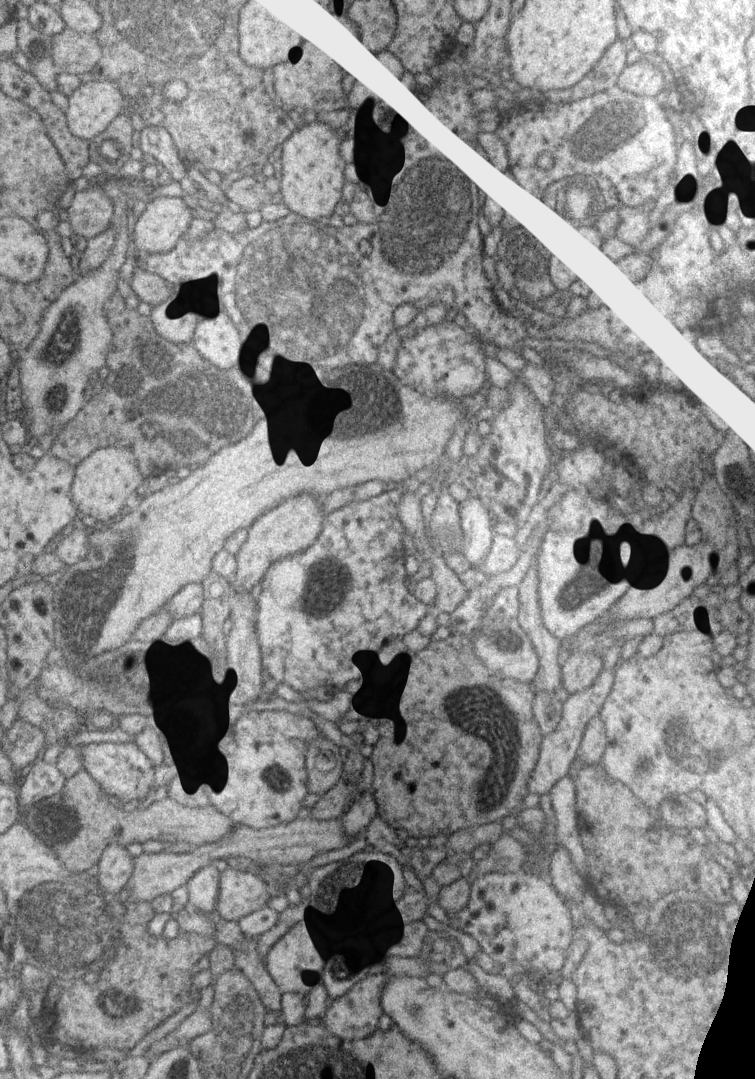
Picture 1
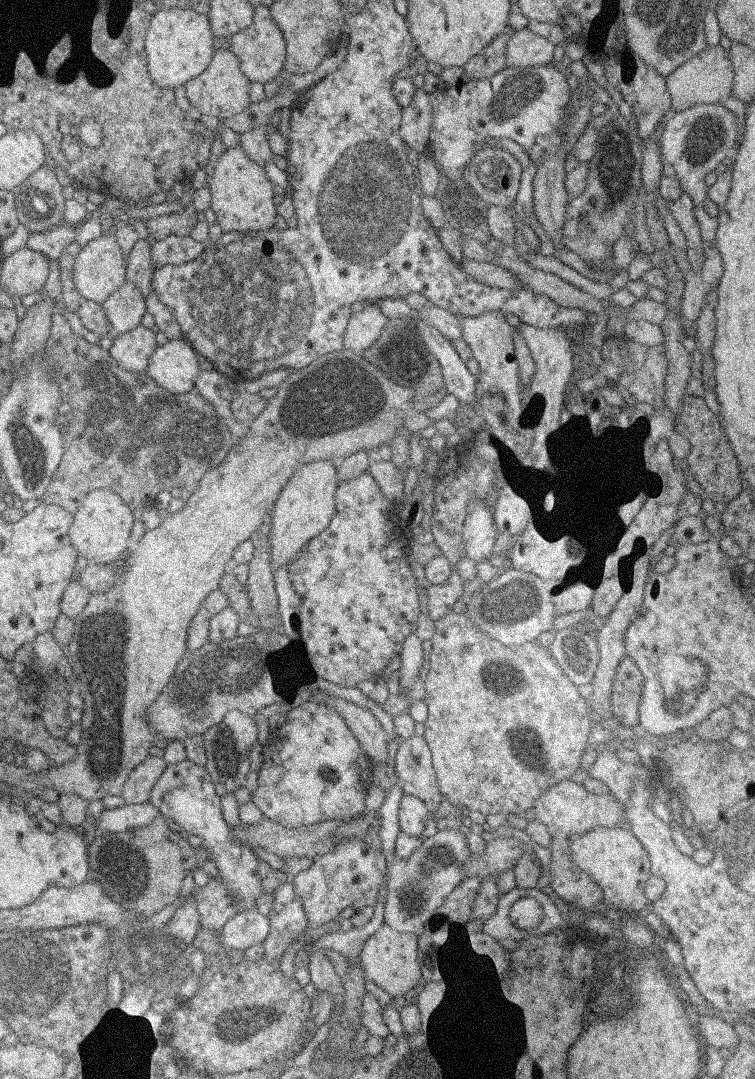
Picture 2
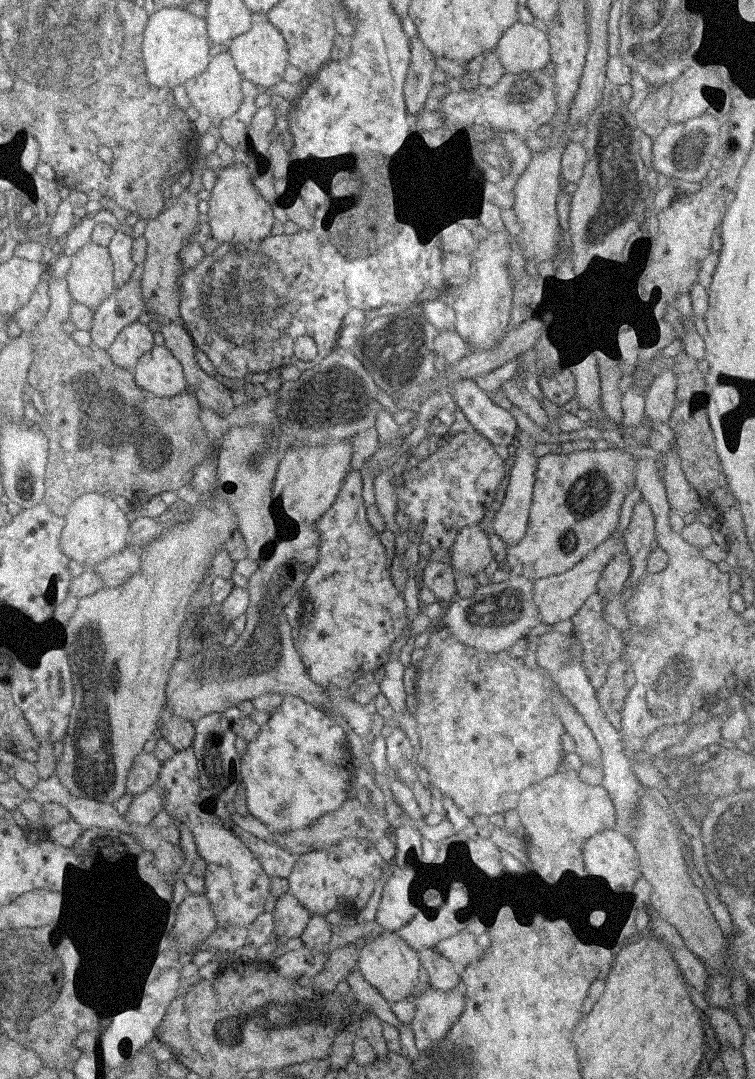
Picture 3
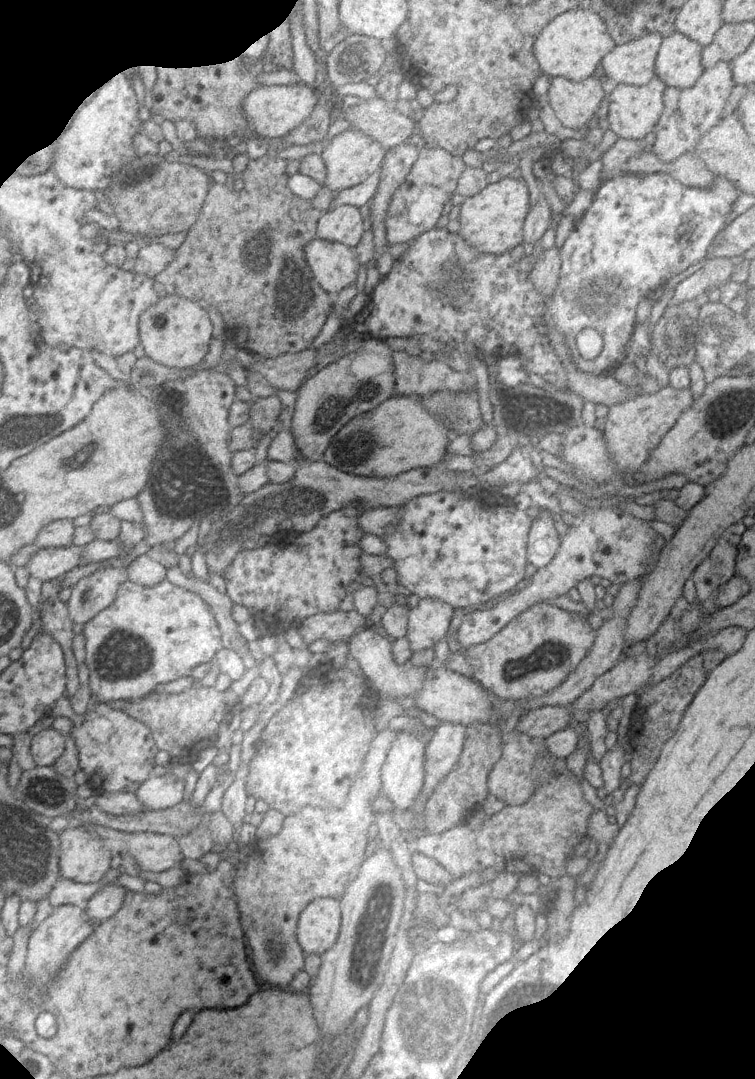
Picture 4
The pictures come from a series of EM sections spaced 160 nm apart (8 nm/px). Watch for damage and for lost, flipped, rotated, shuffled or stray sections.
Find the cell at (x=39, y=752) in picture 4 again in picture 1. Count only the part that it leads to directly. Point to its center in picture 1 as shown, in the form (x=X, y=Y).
(x=202, y=886)

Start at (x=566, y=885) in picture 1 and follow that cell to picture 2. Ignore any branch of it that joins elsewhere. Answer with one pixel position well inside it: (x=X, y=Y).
(x=618, y=778)

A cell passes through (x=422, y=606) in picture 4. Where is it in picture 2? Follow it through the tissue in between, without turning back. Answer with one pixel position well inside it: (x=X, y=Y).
(x=479, y=534)

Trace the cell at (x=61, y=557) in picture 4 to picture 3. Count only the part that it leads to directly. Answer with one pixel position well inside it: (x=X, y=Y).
(x=144, y=807)

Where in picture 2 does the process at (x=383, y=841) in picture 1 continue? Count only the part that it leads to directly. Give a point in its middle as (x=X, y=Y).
(x=413, y=764)

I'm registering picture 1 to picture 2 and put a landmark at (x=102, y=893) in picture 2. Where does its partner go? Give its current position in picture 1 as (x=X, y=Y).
(x=21, y=849)

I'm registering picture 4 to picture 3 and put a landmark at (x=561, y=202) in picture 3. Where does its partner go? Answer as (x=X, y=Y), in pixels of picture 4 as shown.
(x=745, y=426)

